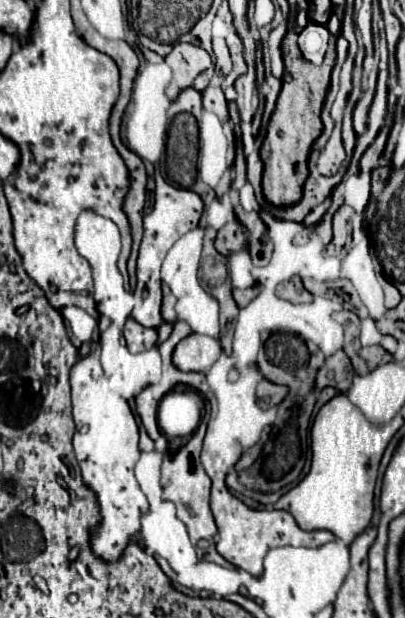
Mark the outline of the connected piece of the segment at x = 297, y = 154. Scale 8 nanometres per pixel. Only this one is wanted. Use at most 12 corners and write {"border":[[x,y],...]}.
{"border":[[283,46],[283,88],[261,146],[263,194],[301,200],[331,66]]}

